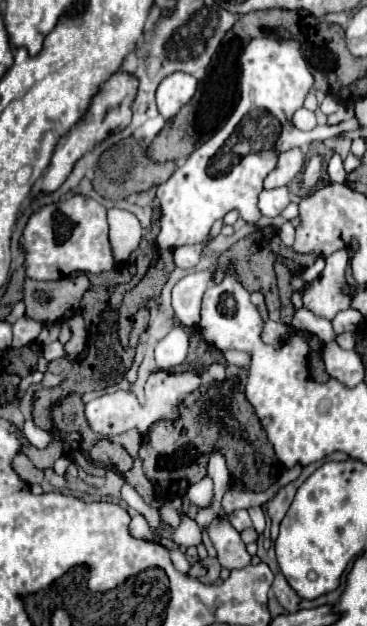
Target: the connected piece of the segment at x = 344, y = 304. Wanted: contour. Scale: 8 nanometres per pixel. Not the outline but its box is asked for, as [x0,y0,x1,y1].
[304,249,350,319]

